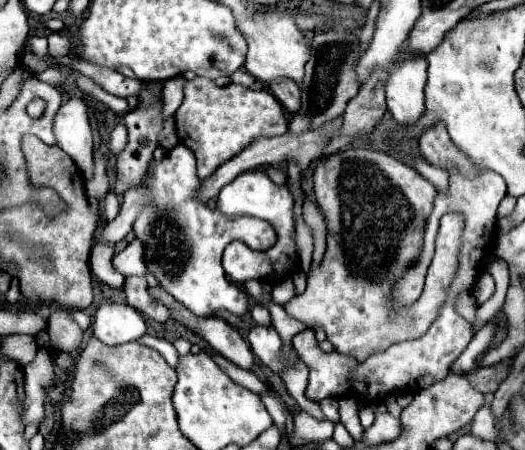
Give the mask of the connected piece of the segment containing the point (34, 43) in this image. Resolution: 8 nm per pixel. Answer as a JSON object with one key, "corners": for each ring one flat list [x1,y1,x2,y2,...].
{"corners":[[31,35,29,39,29,47,35,55,47,55,47,39,45,37,37,37,37,35]]}

